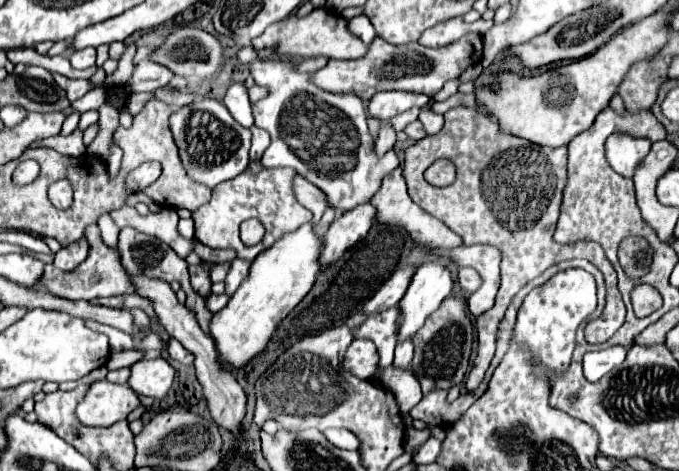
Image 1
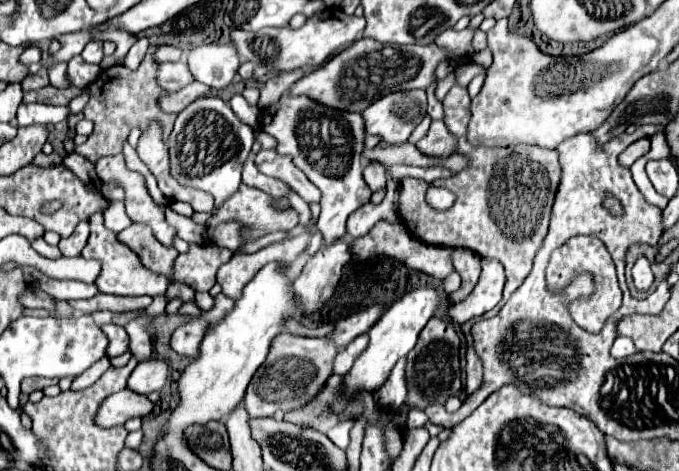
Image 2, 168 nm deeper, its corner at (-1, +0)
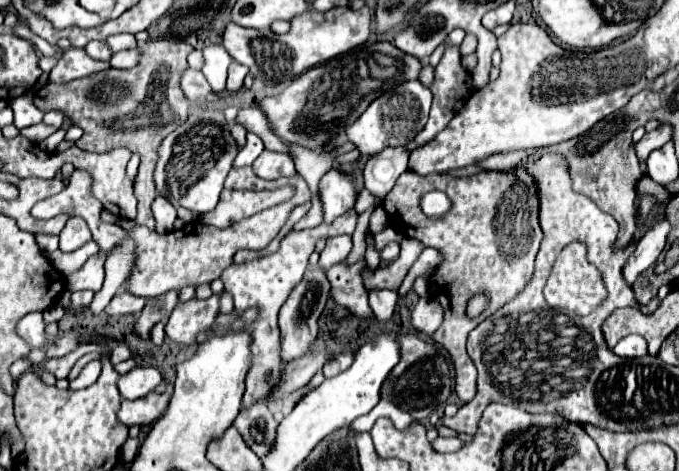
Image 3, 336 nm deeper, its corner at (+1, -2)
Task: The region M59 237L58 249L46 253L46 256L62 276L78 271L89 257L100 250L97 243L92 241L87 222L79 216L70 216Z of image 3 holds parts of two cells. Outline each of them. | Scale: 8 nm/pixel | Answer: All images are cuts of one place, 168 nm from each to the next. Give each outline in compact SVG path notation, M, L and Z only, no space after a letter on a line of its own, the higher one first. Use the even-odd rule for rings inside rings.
M70 216L59 237L58 249L63 252L75 251L92 240L87 222L79 216Z
M91 240L75 251L63 252L56 249L52 253L46 253L46 256L50 263L54 265L54 269L57 269L57 272L60 272L62 276L66 276L66 274L78 271L85 264L85 261L99 250L97 243Z

